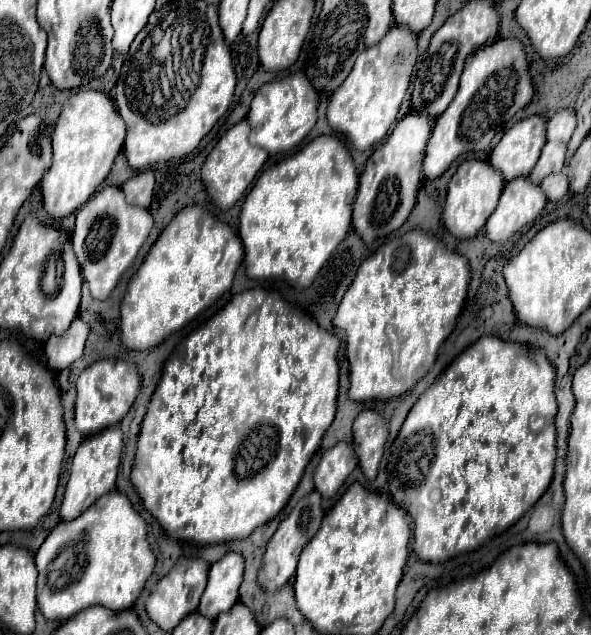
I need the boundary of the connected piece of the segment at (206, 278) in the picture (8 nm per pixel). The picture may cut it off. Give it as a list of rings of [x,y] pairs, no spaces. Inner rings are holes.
[[[201,206],[183,208],[129,280],[121,300],[121,344],[129,350],[159,346],[231,288],[241,260],[243,242],[229,224]]]

